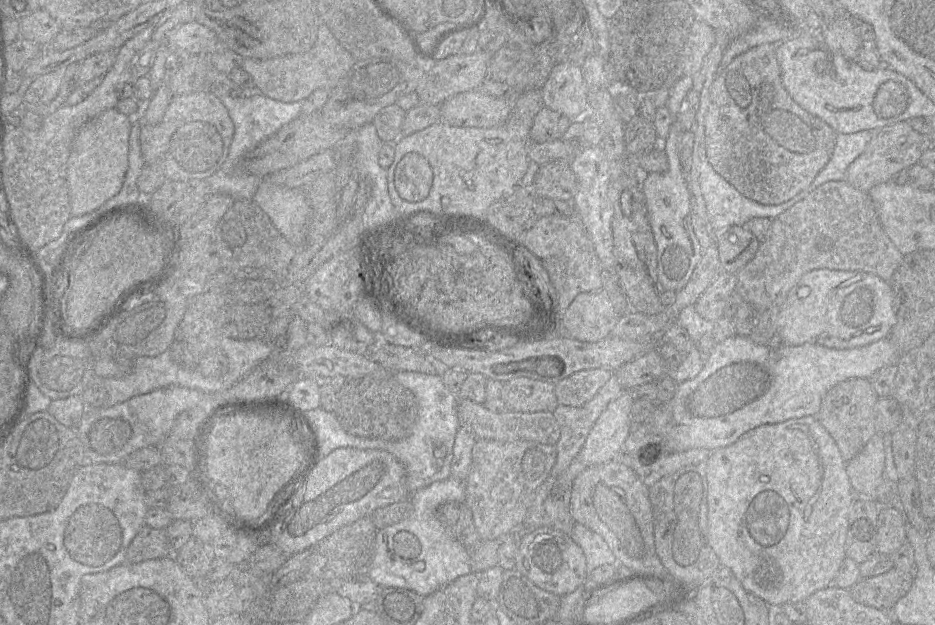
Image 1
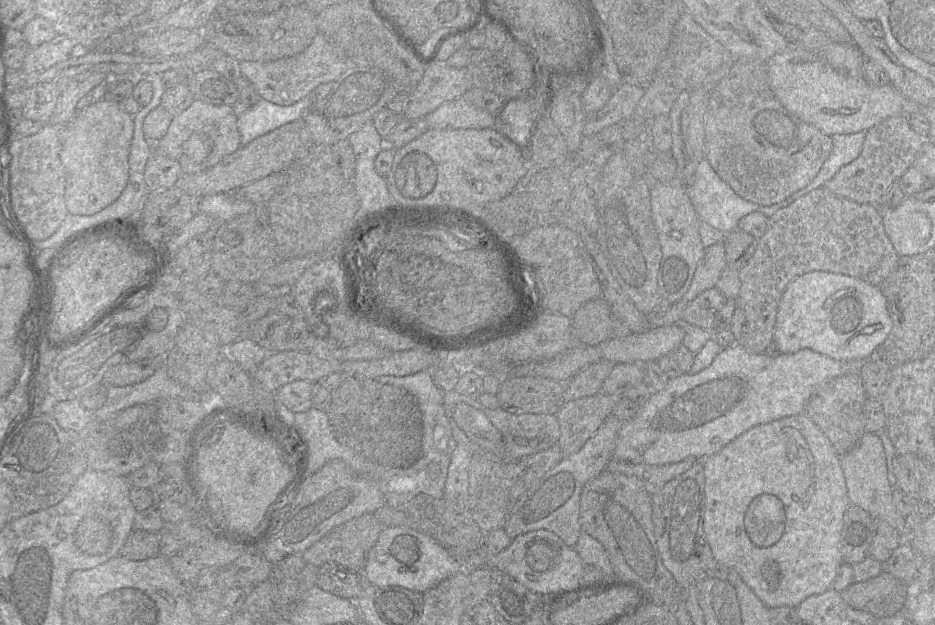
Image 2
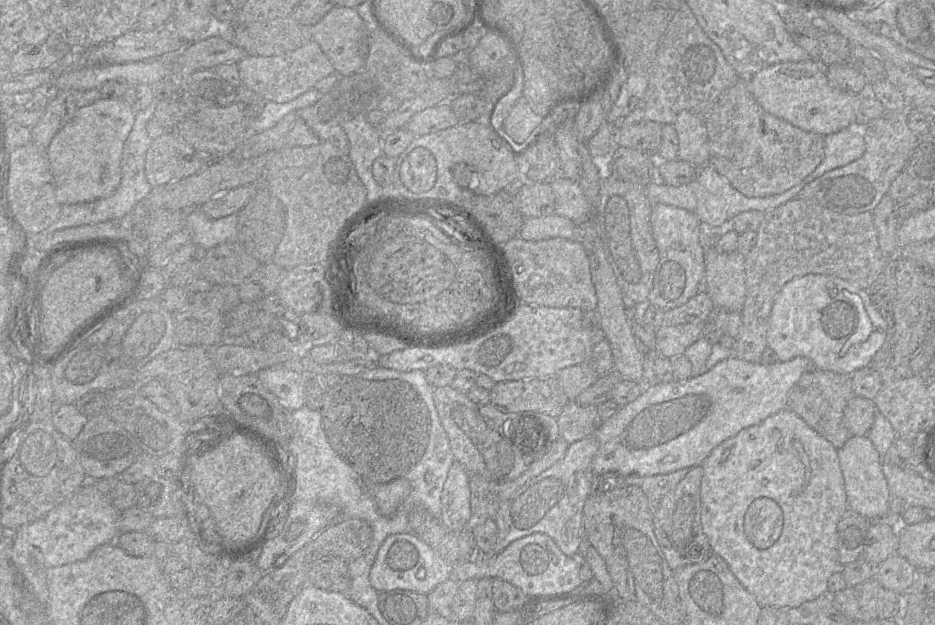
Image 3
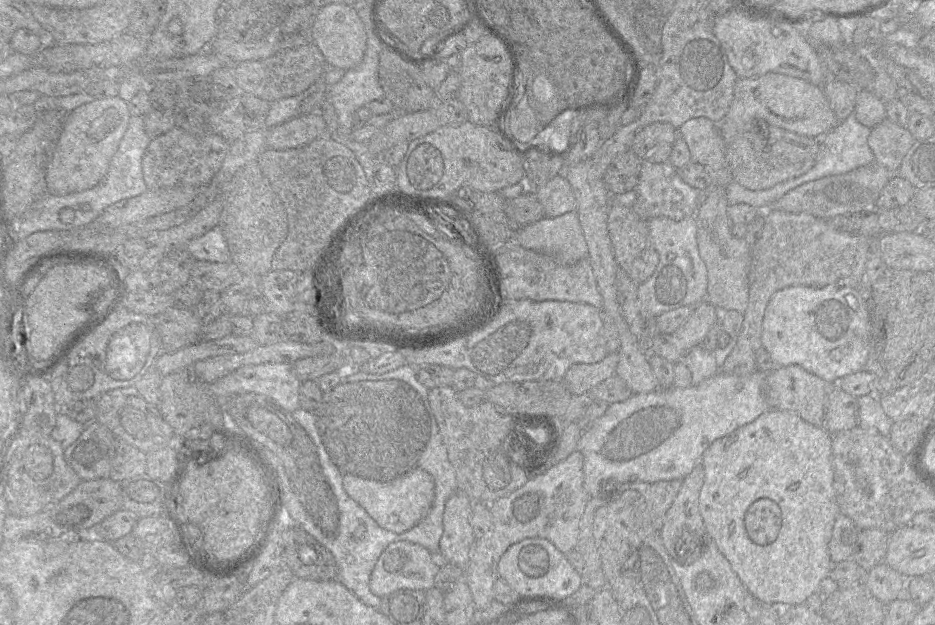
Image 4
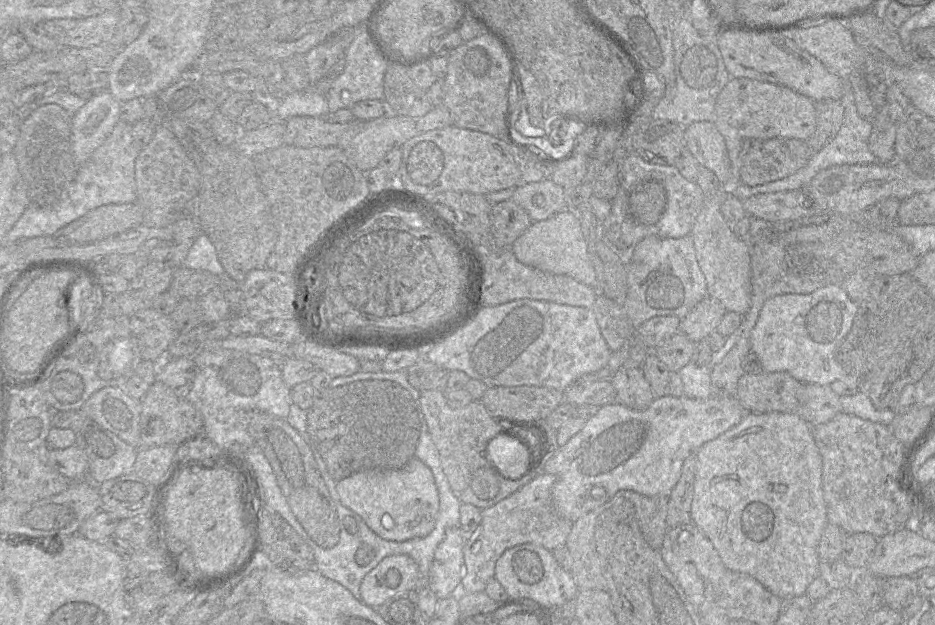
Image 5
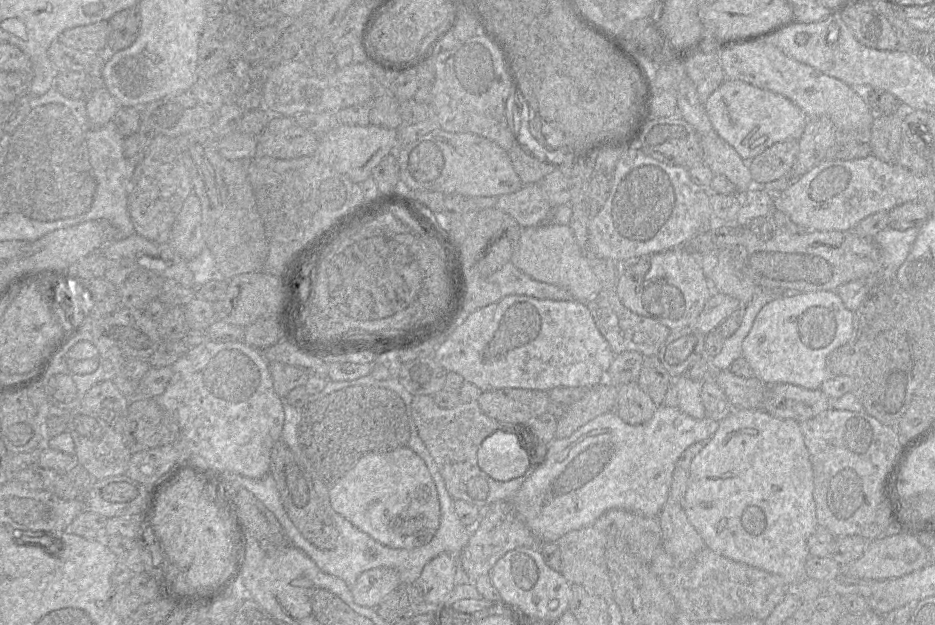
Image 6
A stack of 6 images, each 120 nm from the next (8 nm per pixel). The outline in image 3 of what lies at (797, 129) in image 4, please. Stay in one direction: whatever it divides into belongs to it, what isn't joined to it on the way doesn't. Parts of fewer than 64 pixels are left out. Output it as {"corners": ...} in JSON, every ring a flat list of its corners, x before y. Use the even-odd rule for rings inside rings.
{"corners":[[812,59,770,65,746,78,749,90,765,112,804,131,825,137,855,122,857,95,832,87,825,67]]}

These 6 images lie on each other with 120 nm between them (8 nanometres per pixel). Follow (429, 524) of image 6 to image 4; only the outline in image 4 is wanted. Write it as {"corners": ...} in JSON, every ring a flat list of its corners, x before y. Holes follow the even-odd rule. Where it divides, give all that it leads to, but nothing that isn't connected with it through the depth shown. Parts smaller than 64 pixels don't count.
{"corners":[[417,466,391,482,344,475,343,488,381,528,395,533,408,531,420,522,428,513,435,496,433,477]]}

